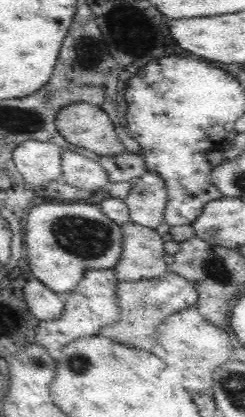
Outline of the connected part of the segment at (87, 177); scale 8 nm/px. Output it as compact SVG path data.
M60 149L60 158L64 182L80 188L86 195L110 185L106 170L92 158L68 149Z

